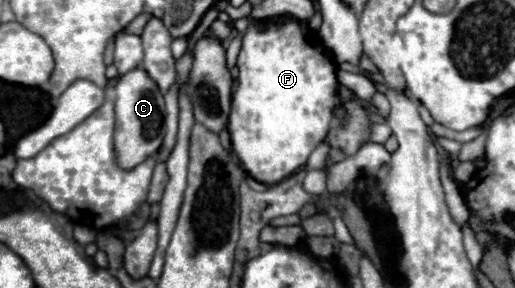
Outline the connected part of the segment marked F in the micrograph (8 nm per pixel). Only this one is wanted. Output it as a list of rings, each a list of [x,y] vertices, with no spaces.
[[[284,16],[266,20],[262,24],[262,30],[252,24],[242,32],[242,50],[238,54],[236,80],[238,86],[232,96],[232,112],[228,122],[232,150],[240,158],[248,176],[268,186],[278,184],[280,180],[298,172],[306,164],[310,152],[320,142],[324,142],[328,134],[334,108],[340,104],[336,66],[306,20]]]

